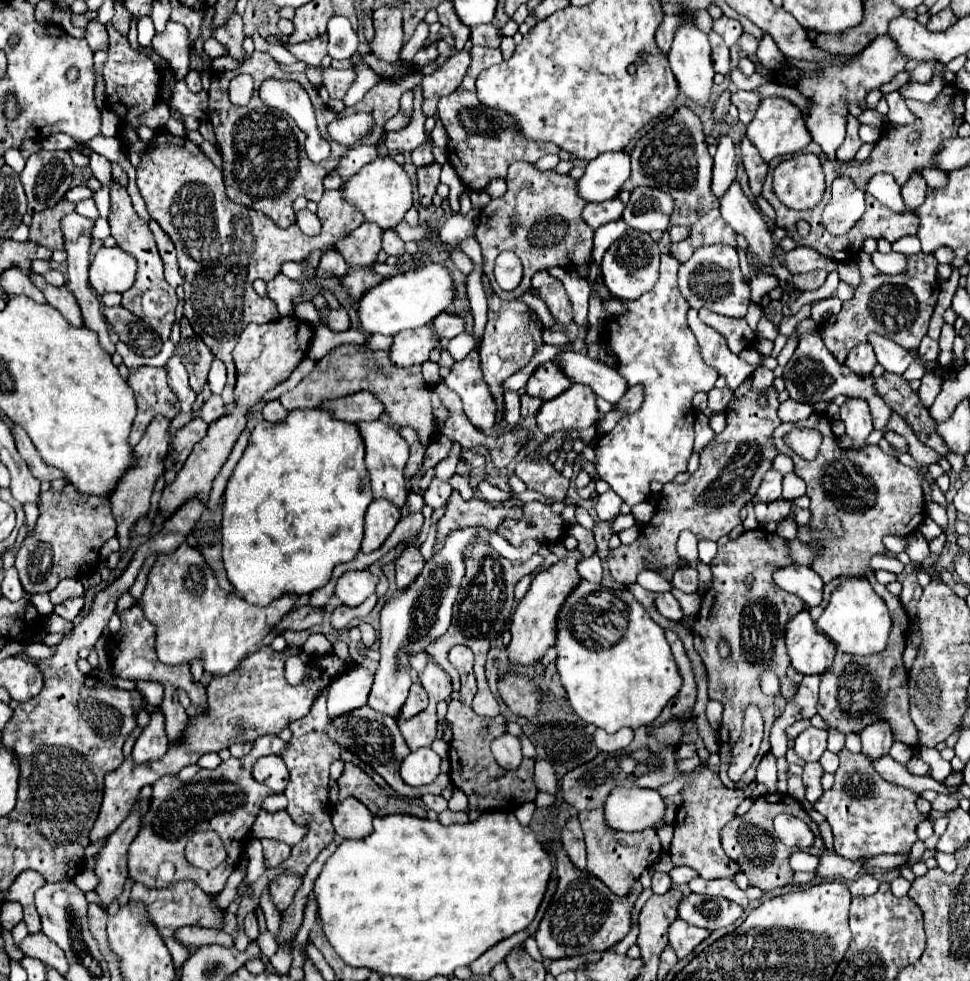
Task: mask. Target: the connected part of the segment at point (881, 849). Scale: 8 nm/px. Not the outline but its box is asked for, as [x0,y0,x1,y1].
[813,747,927,859]

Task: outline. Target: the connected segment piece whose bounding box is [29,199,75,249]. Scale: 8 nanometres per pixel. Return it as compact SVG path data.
M63 199L59 201L59 205L35 213L33 223L29 227L29 239L51 249L63 249L61 219L73 211L75 211L75 203Z

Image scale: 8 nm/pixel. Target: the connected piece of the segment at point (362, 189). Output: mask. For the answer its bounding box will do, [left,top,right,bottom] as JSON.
[343,157,413,229]

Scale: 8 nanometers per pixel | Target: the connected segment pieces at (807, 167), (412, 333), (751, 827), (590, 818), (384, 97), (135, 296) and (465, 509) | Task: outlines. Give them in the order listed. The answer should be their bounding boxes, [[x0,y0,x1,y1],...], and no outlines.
[[773,155,825,210],[389,325,437,367],[721,793,809,891],[579,809,661,895],[345,71,423,145],[109,183,177,341],[437,491,519,547]]

